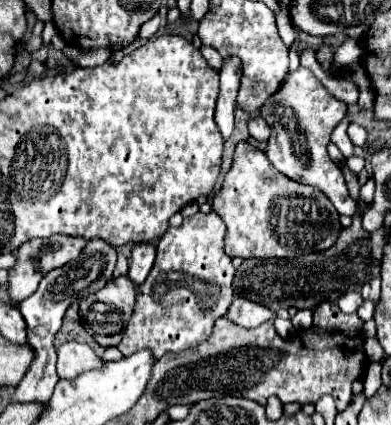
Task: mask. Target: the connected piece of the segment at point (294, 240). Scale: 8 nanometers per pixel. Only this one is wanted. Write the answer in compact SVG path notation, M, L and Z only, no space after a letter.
M240 142L236 146L234 164L224 176L220 192L212 198L212 208L220 214L228 228L224 238L224 250L230 258L294 258L296 252L322 252L334 246L342 230L336 208L324 194L320 194L320 190L286 178L270 164L264 152L250 146L248 142Z

